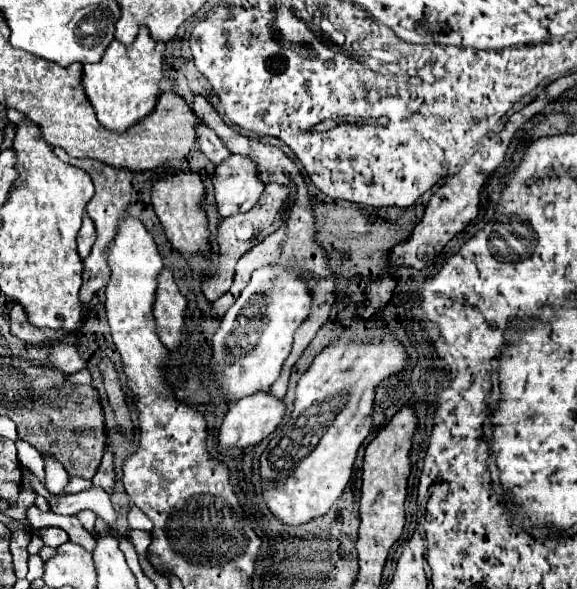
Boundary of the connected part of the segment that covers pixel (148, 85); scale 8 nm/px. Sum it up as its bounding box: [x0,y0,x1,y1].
[82,25,162,133]

